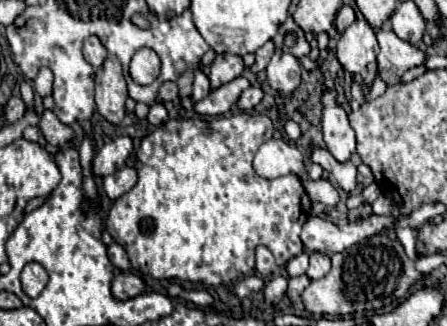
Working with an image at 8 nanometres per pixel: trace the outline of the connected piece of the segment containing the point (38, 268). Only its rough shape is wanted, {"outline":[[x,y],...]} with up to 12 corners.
{"outline":[[40,263],[22,269],[22,289],[38,297],[48,283],[48,273]]}

